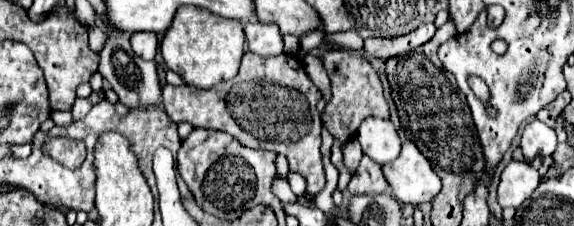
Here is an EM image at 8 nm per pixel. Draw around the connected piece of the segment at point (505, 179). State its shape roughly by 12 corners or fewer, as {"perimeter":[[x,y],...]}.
{"perimeter":[[512,160],[500,174],[498,202],[518,208],[540,184],[526,162]]}

